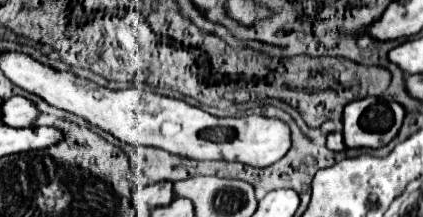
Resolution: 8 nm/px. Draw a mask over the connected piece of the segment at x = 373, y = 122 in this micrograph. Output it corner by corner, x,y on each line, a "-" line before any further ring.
365,97
349,103
343,113
343,137
347,147
383,147
401,129
405,109
397,101

